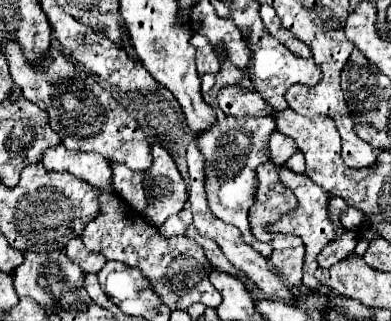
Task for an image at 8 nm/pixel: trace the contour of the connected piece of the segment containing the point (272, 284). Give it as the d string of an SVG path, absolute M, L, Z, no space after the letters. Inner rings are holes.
M190 143L186 157L188 157L188 169L190 169L190 185L188 185L188 195L190 195L190 197L188 197L188 207L190 207L190 211L194 213L194 225L196 225L198 233L200 233L202 237L208 237L208 239L216 241L216 243L220 245L220 249L224 251L226 259L228 259L234 267L238 267L238 271L246 273L248 279L250 279L260 291L264 291L264 293L270 295L270 297L290 299L290 297L292 297L292 291L280 281L280 277L278 277L276 273L272 273L272 269L268 267L266 259L264 259L258 251L254 251L248 243L244 243L244 239L242 239L242 235L240 235L240 231L238 231L236 227L230 227L230 225L222 223L222 221L220 221L218 217L214 217L212 211L208 209L206 193L204 193L204 159L202 159L200 151L194 147L194 143Z

